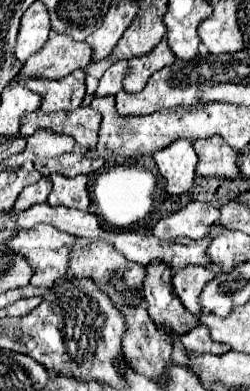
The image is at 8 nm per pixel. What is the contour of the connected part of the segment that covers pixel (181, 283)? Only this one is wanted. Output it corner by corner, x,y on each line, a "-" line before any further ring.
188,265
184,269
180,269
178,273
172,275
172,289
178,295
178,299
182,301
182,305
192,311
194,315
200,313
198,309
198,295
204,287
206,281
210,281
214,277
214,273
204,267
204,265

